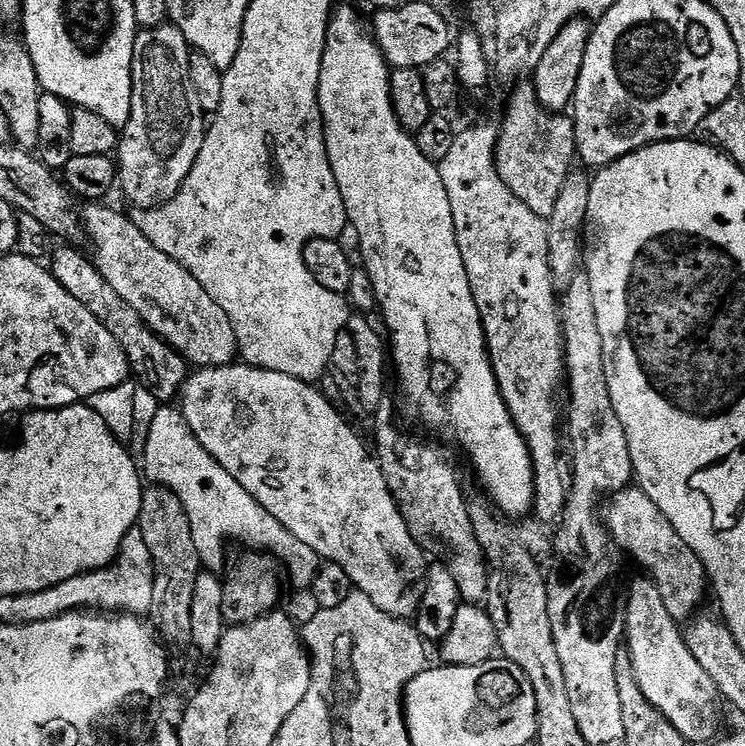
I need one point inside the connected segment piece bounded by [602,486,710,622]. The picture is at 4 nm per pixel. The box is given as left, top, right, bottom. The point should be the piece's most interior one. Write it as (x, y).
(636, 526)

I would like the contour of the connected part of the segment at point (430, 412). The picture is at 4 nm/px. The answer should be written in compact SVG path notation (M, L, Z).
M337 7L332 14L332 20L328 24L328 44L322 54L322 66L320 67L320 85L318 86L318 102L320 113L324 119L324 141L326 142L326 154L330 158L330 166L334 170L334 178L338 182L338 190L342 190L342 198L346 202L348 222L351 231L356 231L360 239L360 252L364 255L363 263L370 274L370 282L374 282L374 294L378 305L379 315L384 315L384 324L388 327L387 335L390 337L390 360L396 363L396 372L400 375L400 388L404 391L404 400L408 408L429 428L437 437L445 436L453 440L462 451L468 455L476 476L480 479L482 487L488 491L487 499L505 517L524 516L533 511L536 499L536 475L532 469L532 455L528 449L528 442L518 430L518 426L512 421L510 410L500 393L498 378L492 369L492 360L488 356L488 343L484 333L484 323L480 320L478 306L474 302L474 294L470 290L470 278L466 274L466 262L462 262L462 250L458 250L456 231L454 230L454 214L450 214L450 194L446 194L446 186L442 186L442 174L437 164L430 162L422 150L418 150L416 138L400 124L395 114L391 98L390 65L382 50L376 44L376 37L370 31L366 20L363 20L352 8Z

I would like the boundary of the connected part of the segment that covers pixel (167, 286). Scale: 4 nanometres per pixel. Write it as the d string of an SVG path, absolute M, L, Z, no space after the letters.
M88 202L82 208L83 231L92 239L92 248L96 251L94 263L96 269L110 282L110 286L117 292L118 298L126 302L126 306L134 306L138 314L146 321L148 327L156 335L161 336L170 347L175 348L189 365L197 369L217 368L227 364L237 363L240 343L236 337L236 327L230 322L226 310L206 294L206 286L182 266L182 262L174 262L170 254L162 254L146 234L136 225L135 219L130 215L123 216L112 208L107 208L104 202Z

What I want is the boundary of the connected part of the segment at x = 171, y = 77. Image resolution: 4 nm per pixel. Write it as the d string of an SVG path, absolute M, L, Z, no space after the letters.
M171 22L157 28L146 28L136 33L134 58L132 59L132 109L130 110L128 124L122 129L122 139L118 145L118 188L119 191L124 191L125 198L136 207L136 210L160 208L162 205L168 204L170 198L174 198L174 194L178 194L182 182L186 182L190 170L194 170L194 162L202 150L202 142L206 131L206 114L202 110L202 106L198 106L198 93L194 91L194 82L190 82L191 57L190 45L186 42L182 30L178 30L176 25Z

